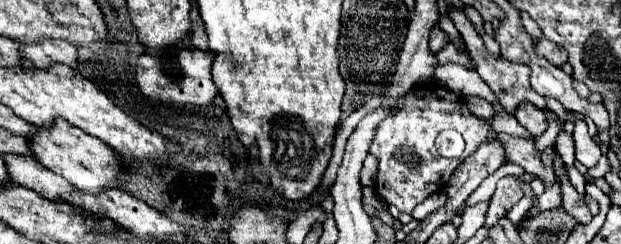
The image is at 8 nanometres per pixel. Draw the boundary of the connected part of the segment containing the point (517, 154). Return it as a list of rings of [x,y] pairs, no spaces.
[[[504,133],[504,135],[498,135],[498,137],[500,137],[500,141],[502,141],[504,149],[506,149],[506,157],[508,157],[512,163],[520,165],[526,173],[530,173],[530,175],[542,179],[542,183],[544,183],[546,187],[550,187],[550,185],[556,181],[552,165],[542,165],[540,153],[536,151],[532,139],[512,137],[512,135],[506,135],[506,133]]]

